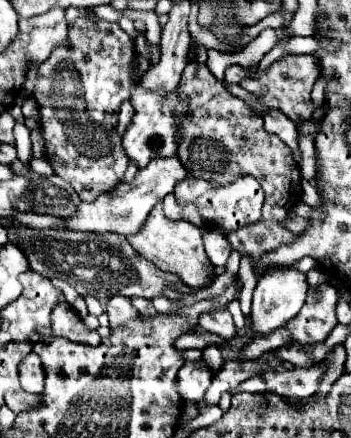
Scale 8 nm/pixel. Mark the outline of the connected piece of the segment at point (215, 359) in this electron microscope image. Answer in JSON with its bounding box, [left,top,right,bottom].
[203,346,225,374]

